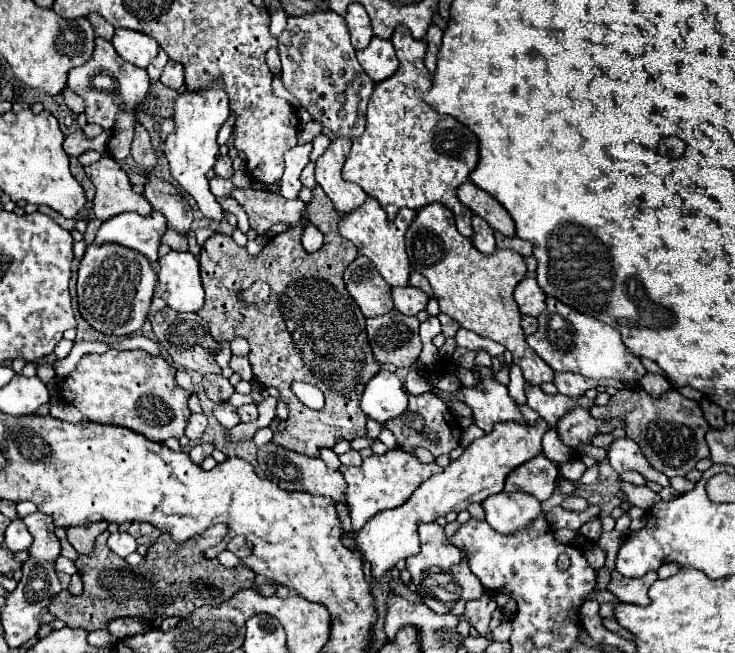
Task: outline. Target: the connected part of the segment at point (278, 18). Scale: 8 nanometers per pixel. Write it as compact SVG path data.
M269 10L269 16L271 16L271 34L277 38L285 30L287 14L283 10Z

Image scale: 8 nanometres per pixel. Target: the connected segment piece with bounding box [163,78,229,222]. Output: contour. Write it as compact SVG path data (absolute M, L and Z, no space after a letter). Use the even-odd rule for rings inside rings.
M215 78L213 84L205 90L197 90L197 92L185 90L175 98L175 104L173 104L175 130L173 134L167 136L163 146L163 152L171 164L171 176L181 184L181 188L187 194L195 198L199 210L213 222L219 222L223 218L223 210L217 204L215 196L211 194L209 180L205 174L215 166L215 160L219 156L217 132L227 118L229 118L229 96L221 78Z

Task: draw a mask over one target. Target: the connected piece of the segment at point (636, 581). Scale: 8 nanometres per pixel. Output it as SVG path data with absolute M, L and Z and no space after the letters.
M615 570L611 572L611 582L607 584L607 590L615 594L619 600L627 600L631 604L645 606L649 604L647 590L658 579L657 572L649 572L643 578L623 578Z

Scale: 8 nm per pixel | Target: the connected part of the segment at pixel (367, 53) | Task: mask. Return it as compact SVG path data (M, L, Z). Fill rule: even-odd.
M373 36L367 50L357 52L357 60L363 66L363 70L369 74L369 78L373 78L373 82L381 82L381 80L393 76L399 66L393 44L389 40L381 40L377 36Z

